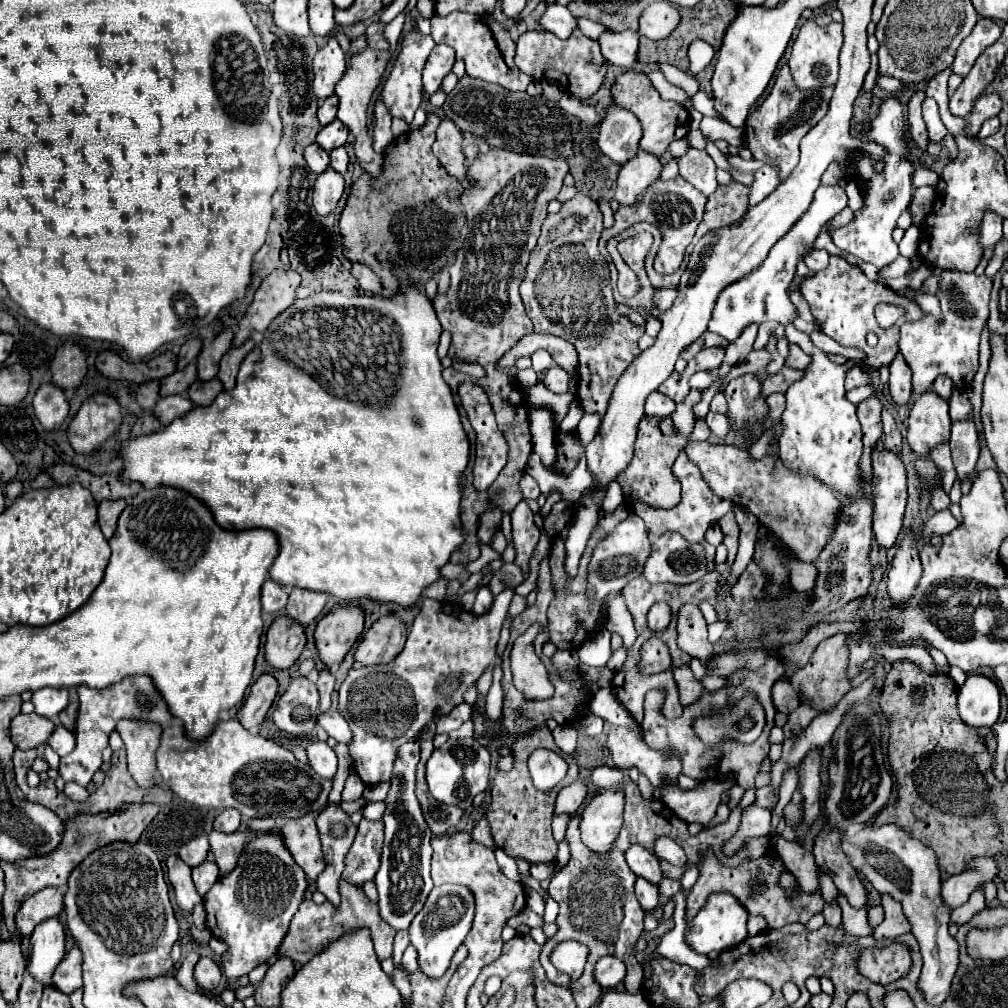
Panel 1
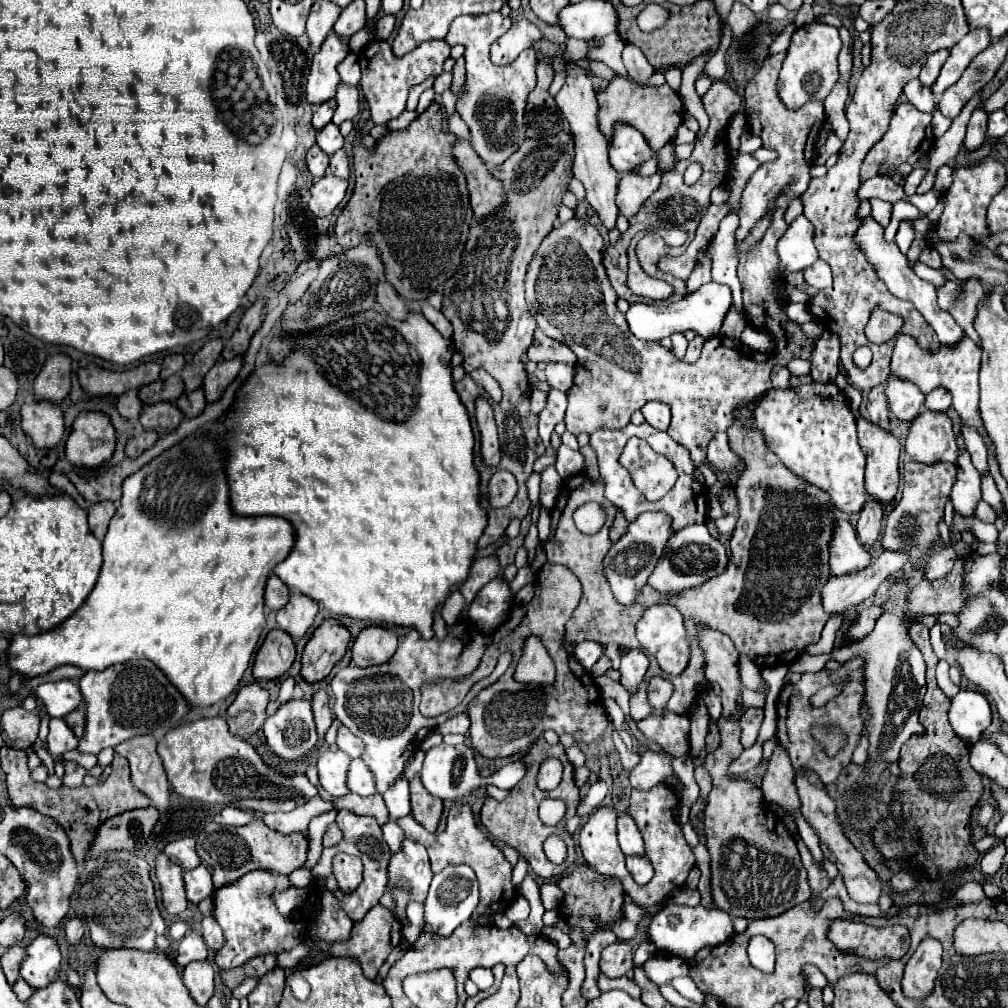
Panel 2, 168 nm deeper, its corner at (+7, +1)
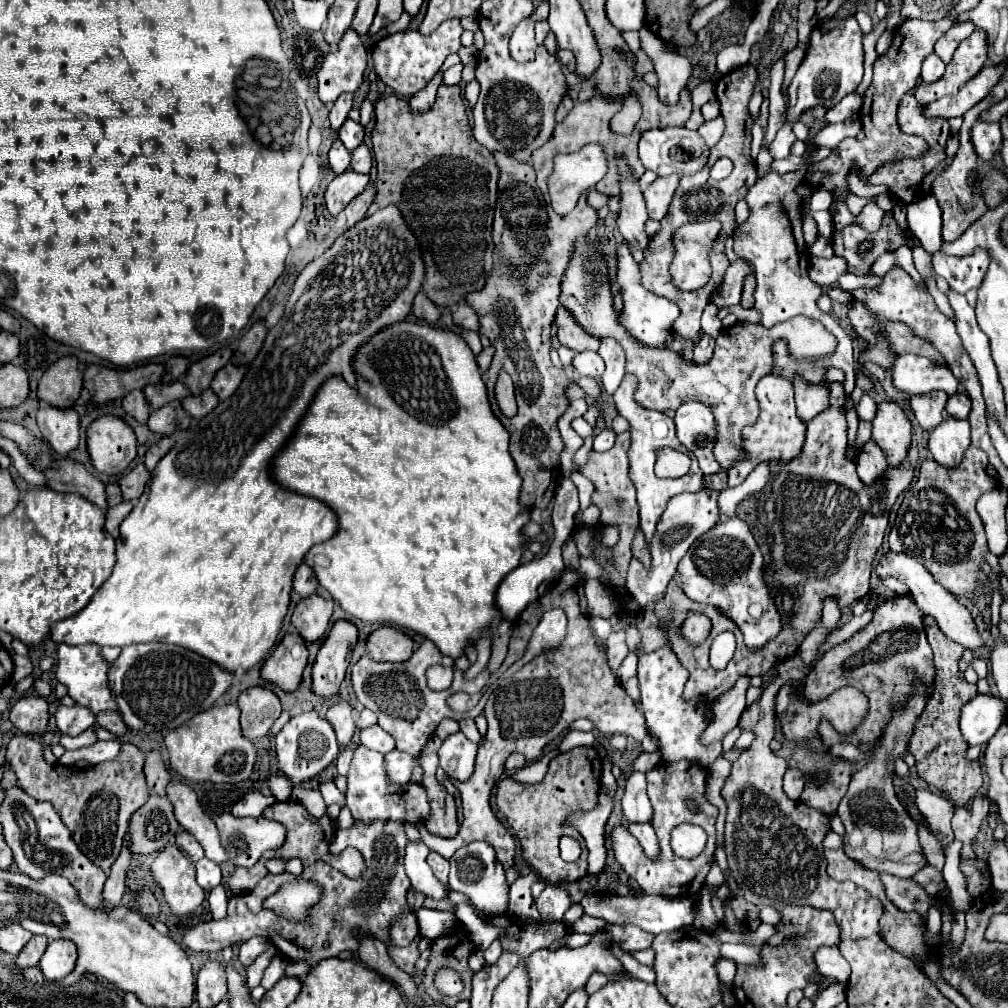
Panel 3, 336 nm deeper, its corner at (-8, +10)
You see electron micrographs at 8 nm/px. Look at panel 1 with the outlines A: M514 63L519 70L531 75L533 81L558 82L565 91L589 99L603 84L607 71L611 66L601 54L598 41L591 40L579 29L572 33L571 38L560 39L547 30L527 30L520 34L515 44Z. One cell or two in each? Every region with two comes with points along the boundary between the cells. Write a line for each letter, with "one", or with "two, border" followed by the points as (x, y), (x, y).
A: one

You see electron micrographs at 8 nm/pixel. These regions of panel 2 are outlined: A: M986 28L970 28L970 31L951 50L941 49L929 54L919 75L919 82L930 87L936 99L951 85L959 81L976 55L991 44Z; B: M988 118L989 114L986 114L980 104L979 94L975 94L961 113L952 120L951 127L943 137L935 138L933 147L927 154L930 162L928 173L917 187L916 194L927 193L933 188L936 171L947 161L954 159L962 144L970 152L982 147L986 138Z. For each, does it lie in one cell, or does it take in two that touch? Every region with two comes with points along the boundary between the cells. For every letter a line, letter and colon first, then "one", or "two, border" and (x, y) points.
A: two, border (949, 50), (946, 60), (942, 64), (931, 87)
B: two, border (980, 106), (977, 106), (972, 111), (967, 121), (963, 138), (964, 143)

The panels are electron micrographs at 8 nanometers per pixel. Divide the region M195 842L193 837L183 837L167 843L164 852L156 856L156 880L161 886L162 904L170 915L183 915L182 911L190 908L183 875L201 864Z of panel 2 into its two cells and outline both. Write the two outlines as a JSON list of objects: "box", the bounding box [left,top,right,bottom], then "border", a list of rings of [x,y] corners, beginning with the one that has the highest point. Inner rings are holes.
[{"box":[164,837,201,872],"border":[[[183,837],[183,839],[167,843],[164,847],[164,853],[168,855],[171,861],[179,865],[183,872],[190,871],[201,864],[199,854],[195,850],[195,842],[193,837]]]},{"box":[155,852,190,915],"border":[[[164,852],[157,854],[155,864],[156,880],[161,886],[162,901],[170,915],[183,915],[190,908],[186,896],[183,869],[169,859]]]}]

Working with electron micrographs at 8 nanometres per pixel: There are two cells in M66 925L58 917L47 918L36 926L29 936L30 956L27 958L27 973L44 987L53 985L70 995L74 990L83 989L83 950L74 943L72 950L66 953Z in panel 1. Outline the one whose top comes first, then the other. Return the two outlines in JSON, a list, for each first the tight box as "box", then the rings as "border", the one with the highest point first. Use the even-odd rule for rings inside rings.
[{"box":[27,917,66,987],"border":[[[58,917],[47,918],[29,936],[27,973],[44,987],[51,985],[56,968],[66,954],[66,925]]]},{"box":[51,943,83,995],"border":[[[74,943],[72,950],[65,954],[56,968],[51,985],[70,995],[74,990],[83,989],[83,950]]]}]

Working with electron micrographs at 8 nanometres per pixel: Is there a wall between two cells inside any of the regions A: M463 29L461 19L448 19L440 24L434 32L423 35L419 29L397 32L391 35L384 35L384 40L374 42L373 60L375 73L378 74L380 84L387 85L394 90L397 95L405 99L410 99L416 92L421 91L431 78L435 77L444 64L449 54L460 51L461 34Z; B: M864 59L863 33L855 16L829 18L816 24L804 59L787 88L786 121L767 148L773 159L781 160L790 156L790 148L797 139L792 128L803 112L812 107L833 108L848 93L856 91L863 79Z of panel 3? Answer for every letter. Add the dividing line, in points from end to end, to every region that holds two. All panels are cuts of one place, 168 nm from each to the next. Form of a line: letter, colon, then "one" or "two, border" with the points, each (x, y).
A: one
B: one

